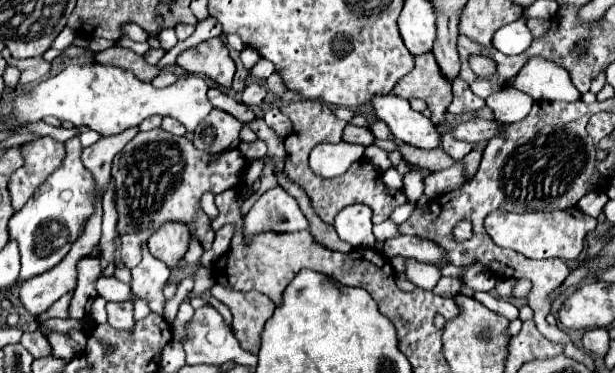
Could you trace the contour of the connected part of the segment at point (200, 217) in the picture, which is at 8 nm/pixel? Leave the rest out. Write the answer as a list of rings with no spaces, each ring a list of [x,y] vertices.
[[[152,129],[152,139],[132,139],[118,155],[112,167],[112,177],[118,187],[118,199],[116,199],[116,209],[118,209],[118,235],[120,235],[120,257],[128,269],[140,263],[142,253],[140,253],[140,243],[146,241],[152,235],[152,229],[158,229],[164,221],[196,221],[196,231],[194,235],[200,239],[204,249],[212,247],[214,241],[214,231],[210,227],[210,217],[202,213],[200,209],[200,197],[206,191],[212,193],[222,193],[224,189],[232,189],[242,183],[242,173],[246,167],[246,159],[242,157],[240,151],[230,149],[218,157],[216,163],[210,163],[210,155],[204,151],[198,151],[192,141],[186,137],[176,137],[164,129]]]

